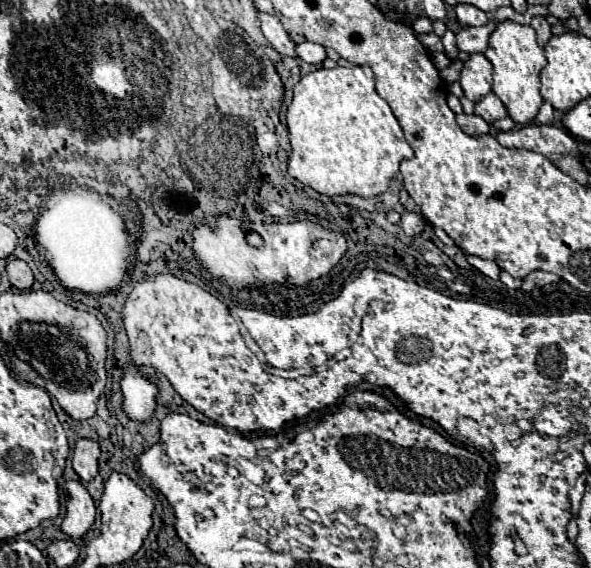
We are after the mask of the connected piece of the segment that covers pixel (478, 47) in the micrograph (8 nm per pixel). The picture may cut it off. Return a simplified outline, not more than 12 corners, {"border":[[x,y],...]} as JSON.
{"border":[[496,23],[464,27],[458,35],[458,49],[484,53]]}

